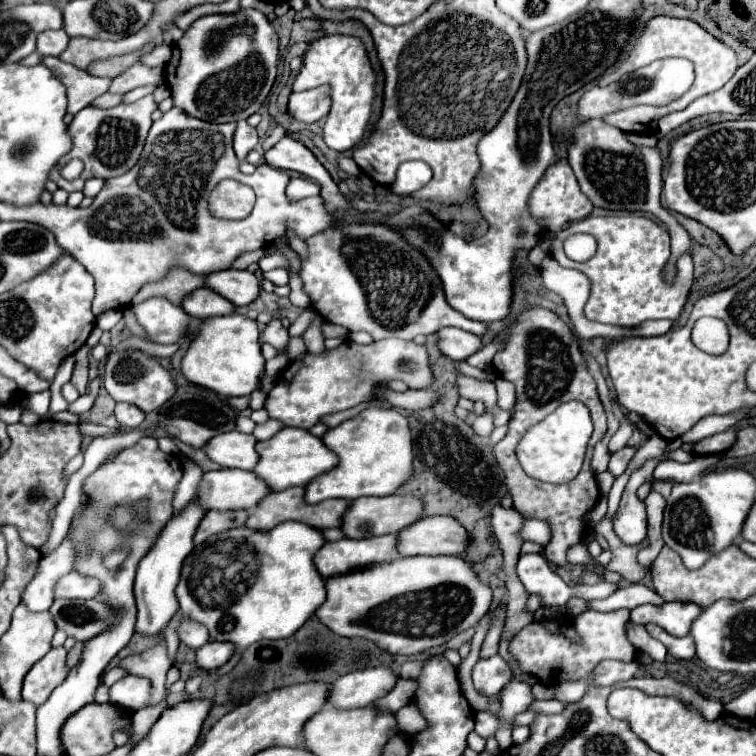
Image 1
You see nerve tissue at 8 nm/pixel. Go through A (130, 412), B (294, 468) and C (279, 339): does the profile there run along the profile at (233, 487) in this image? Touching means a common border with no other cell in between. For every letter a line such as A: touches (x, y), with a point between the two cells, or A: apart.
A: apart
B: touches (263, 480)
C: apart

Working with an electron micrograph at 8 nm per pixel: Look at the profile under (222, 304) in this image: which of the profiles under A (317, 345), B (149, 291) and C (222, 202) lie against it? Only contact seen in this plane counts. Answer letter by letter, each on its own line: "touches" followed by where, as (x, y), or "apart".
A: apart
B: touches (191, 292)
C: apart

